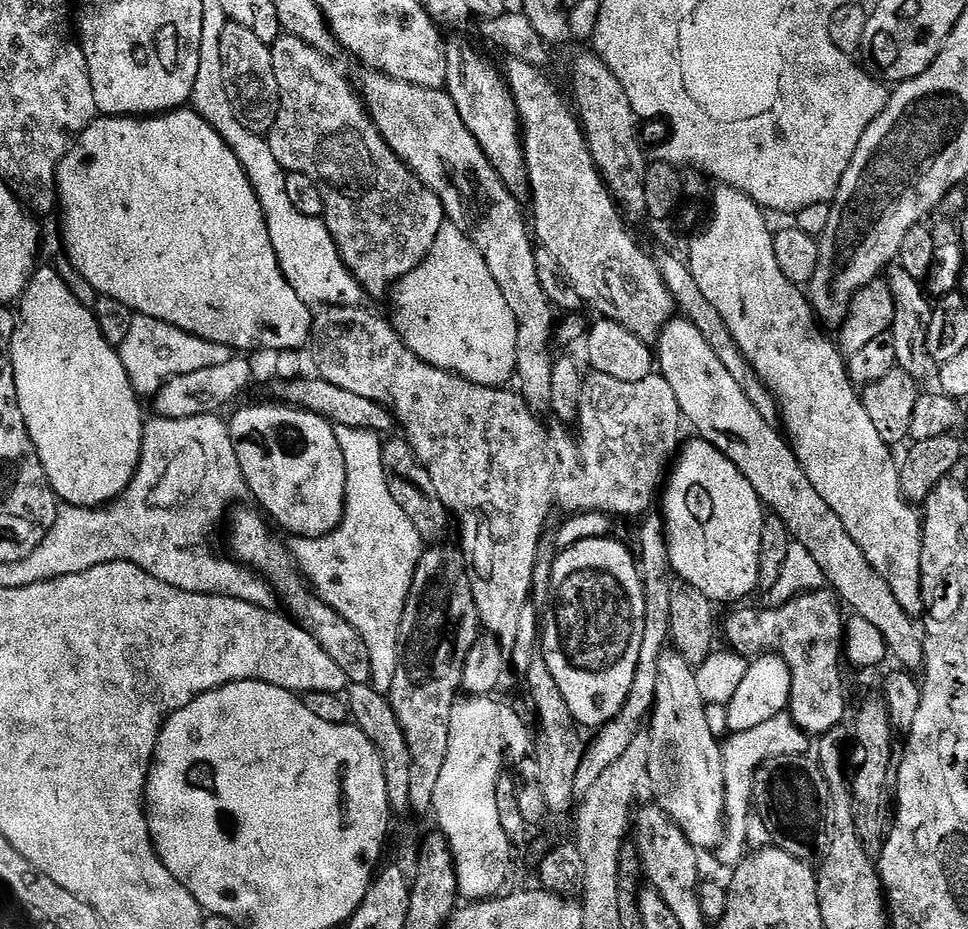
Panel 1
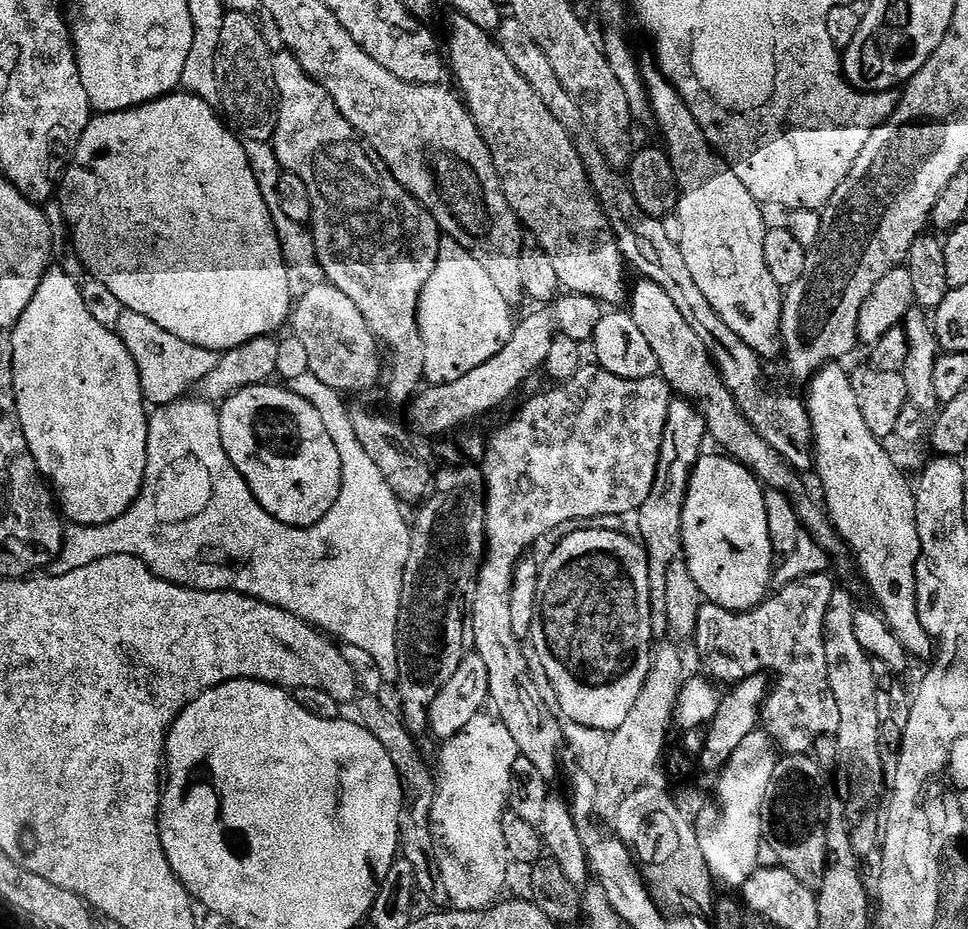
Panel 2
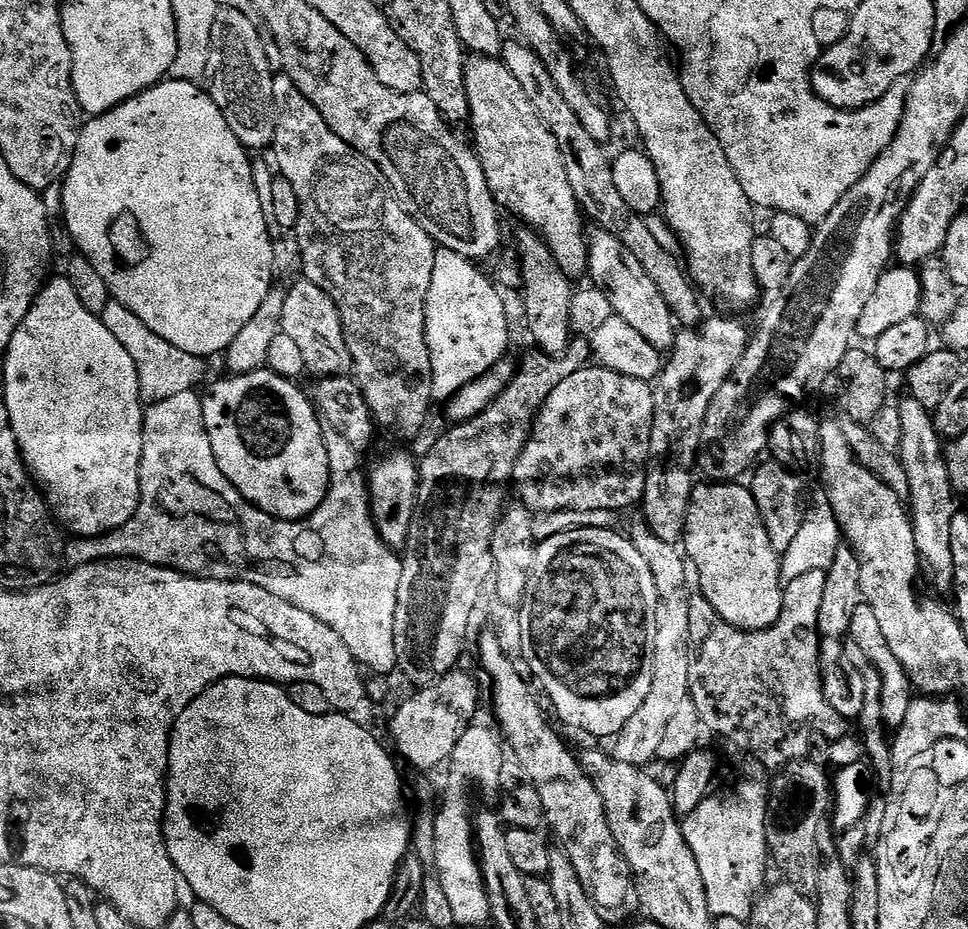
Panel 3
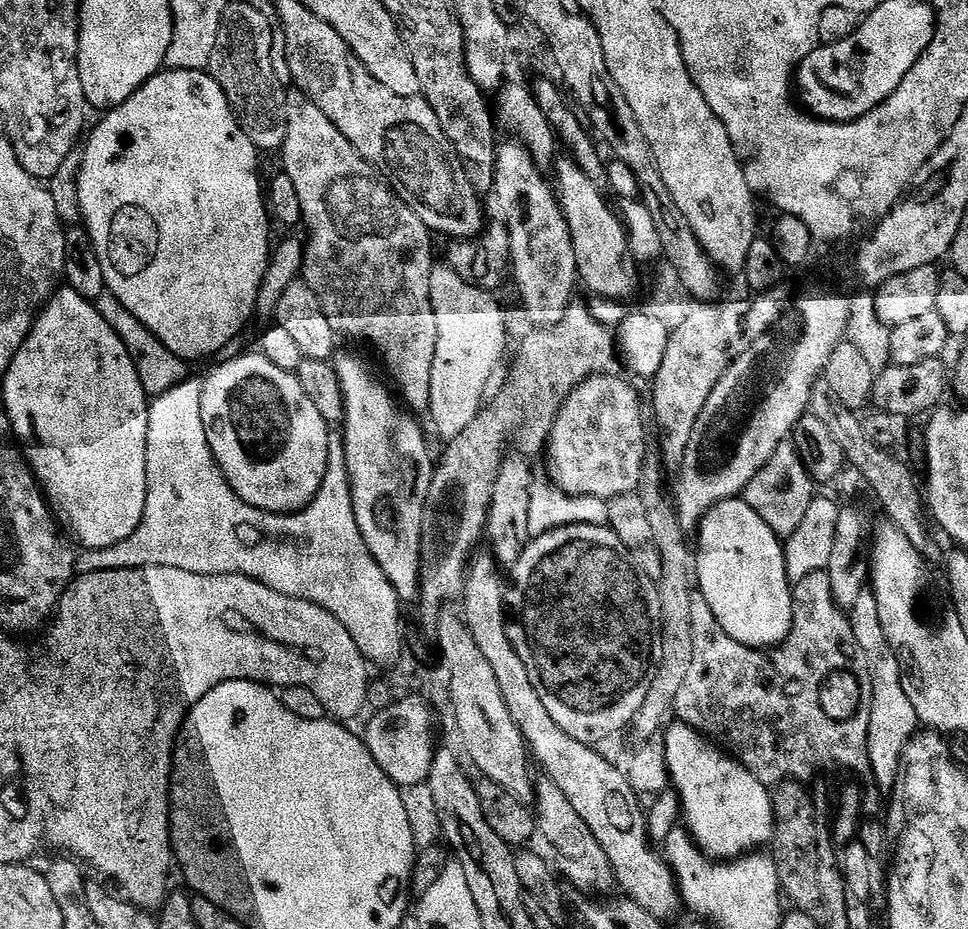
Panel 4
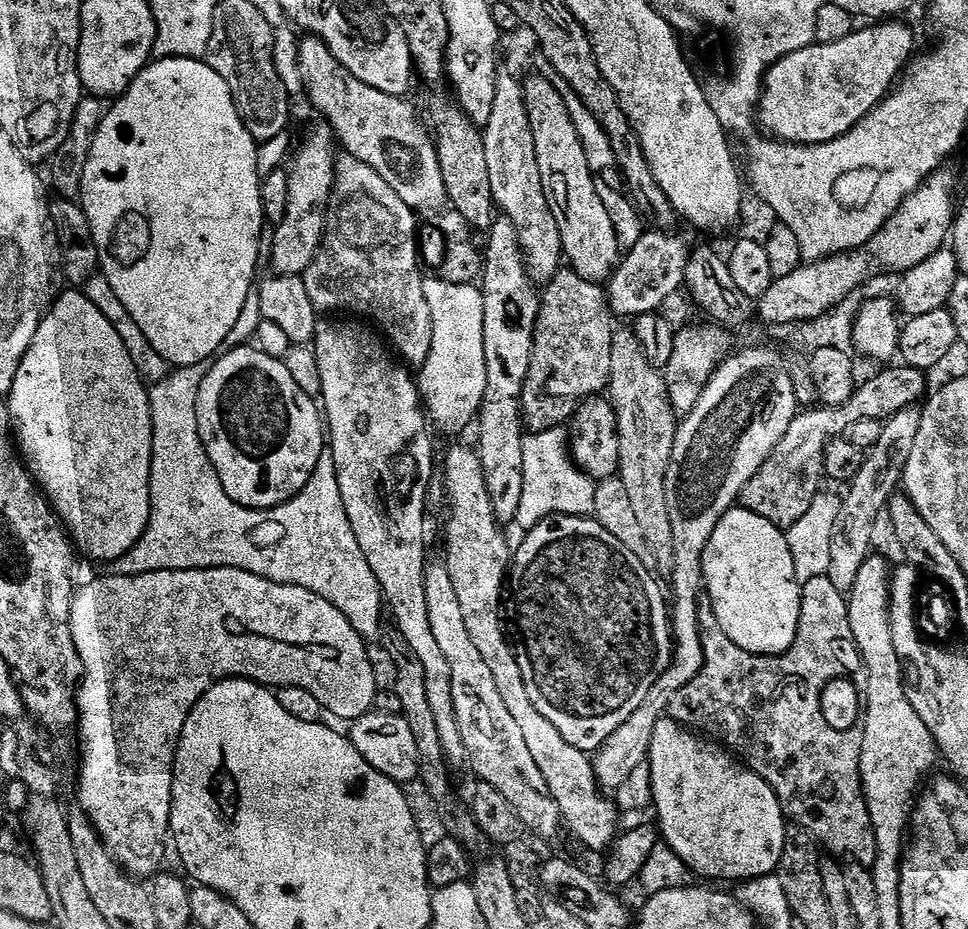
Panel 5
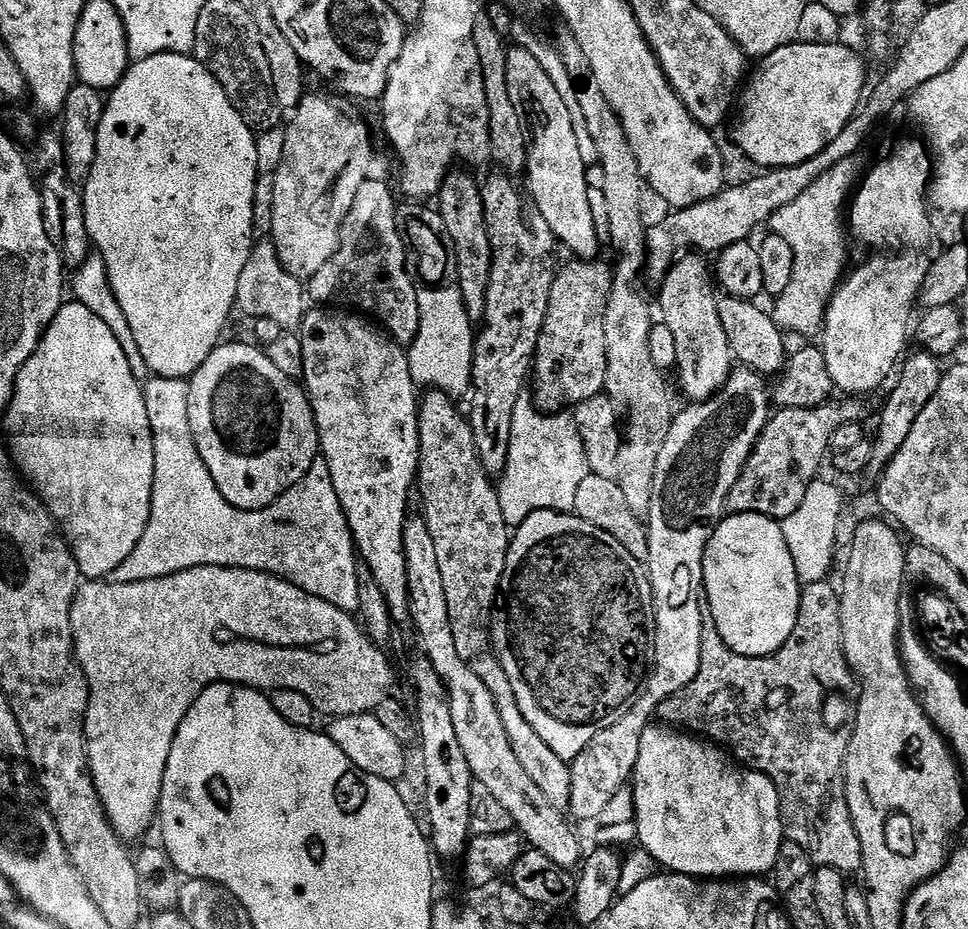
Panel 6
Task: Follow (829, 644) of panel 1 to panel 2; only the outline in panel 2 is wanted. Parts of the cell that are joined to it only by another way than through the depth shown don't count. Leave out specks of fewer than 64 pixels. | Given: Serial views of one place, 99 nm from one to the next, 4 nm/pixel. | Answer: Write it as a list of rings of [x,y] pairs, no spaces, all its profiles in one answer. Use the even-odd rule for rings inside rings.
[[[819,572],[798,578],[790,582],[790,586],[773,591],[757,608],[751,608],[748,612],[731,612],[722,606],[706,602],[698,614],[694,637],[696,652],[704,663],[703,671],[710,674],[713,681],[733,686],[750,675],[765,673],[774,677],[774,683],[762,707],[762,728],[767,732],[769,741],[775,747],[777,744],[781,748],[779,751],[784,754],[807,753],[818,738],[835,736],[838,730],[838,707],[827,677],[826,649],[823,645],[826,606],[830,606],[830,598],[838,591],[838,584],[830,577],[831,575]]]

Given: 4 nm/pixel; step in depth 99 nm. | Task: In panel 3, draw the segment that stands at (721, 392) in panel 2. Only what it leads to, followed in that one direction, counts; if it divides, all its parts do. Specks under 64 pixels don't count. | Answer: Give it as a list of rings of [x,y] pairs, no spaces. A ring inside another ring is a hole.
[[[596,230],[596,233],[591,233],[588,246],[588,267],[590,277],[592,276],[591,283],[607,296],[613,313],[620,316],[622,322],[630,322],[630,326],[634,326],[634,330],[638,330],[655,348],[661,350],[672,348],[676,343],[678,324],[670,306],[666,302],[666,298],[662,298],[662,290],[658,290],[658,286],[654,284],[654,278],[650,278],[650,274],[646,274],[646,270],[642,270],[642,262],[638,262],[638,258],[634,258],[634,254],[630,254],[630,250],[626,250],[626,246],[622,246],[622,242],[617,236],[605,230]]]

